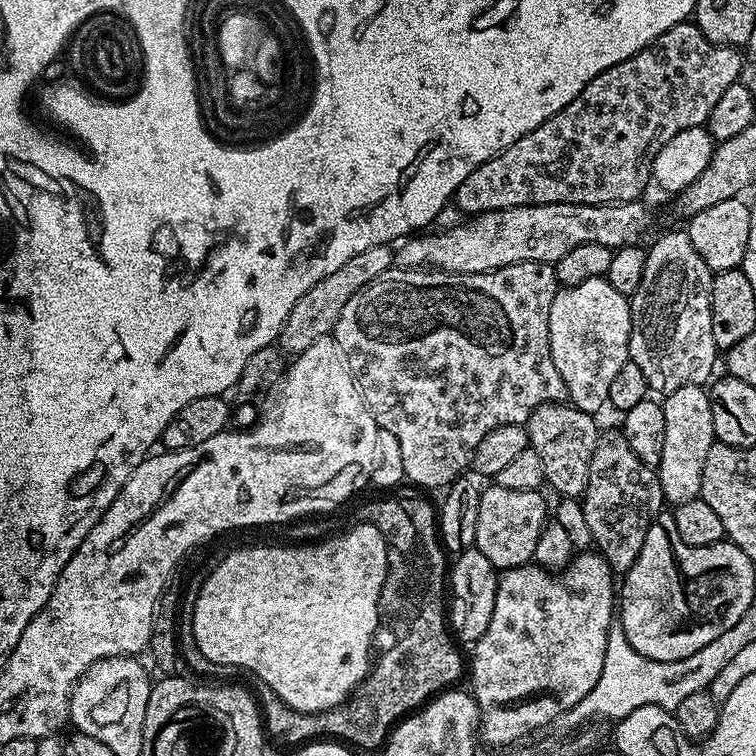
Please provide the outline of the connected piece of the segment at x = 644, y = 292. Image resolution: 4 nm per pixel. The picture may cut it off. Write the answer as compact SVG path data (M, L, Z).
M680 230L680 232L668 232L665 236L658 237L653 242L652 248L649 247L647 249L647 254L646 270L642 272L642 282L638 282L638 290L630 298L632 305L632 337L630 338L630 346L628 347L628 358L634 362L634 366L642 369L642 374L646 374L646 382L653 393L660 392L656 394L667 394L687 384L707 385L714 376L712 367L718 364L718 349L714 342L714 334L712 333L712 277L714 273L711 268L706 266L702 254L698 254L698 250L694 250L694 242L690 242L688 233L684 230Z

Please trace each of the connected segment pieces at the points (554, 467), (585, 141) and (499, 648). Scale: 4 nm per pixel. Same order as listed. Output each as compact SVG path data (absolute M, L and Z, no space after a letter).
M568 402L543 404L530 414L526 425L529 445L546 466L547 487L561 492L561 497L580 498L588 491L590 462L602 435L601 429L596 429L596 419L593 413L578 410Z
M695 23L676 24L670 30L663 32L654 42L650 42L642 50L638 50L638 54L634 54L630 58L618 62L618 66L610 66L610 70L598 74L598 78L591 80L582 90L582 94L578 94L578 98L574 98L574 102L570 102L561 112L554 114L546 122L542 122L542 126L530 130L530 134L518 138L518 142L514 142L506 150L502 150L494 158L482 162L478 166L478 170L474 170L470 174L470 178L466 178L466 182L462 182L462 186L458 186L454 197L455 207L464 214L479 214L492 212L496 208L513 208L531 204L617 204L627 200L641 199L645 195L644 187L652 180L652 163L658 150L662 150L662 146L666 146L666 142L670 142L670 138L674 138L674 134L678 134L682 130L707 125L710 114L714 110L714 106L718 106L718 100L722 98L722 94L726 94L726 90L730 90L730 86L741 79L744 61L745 57L740 48L731 48L728 44L712 44Z
M584 550L573 555L562 574L553 574L535 562L499 573L494 614L486 634L471 645L472 685L470 691L480 707L479 739L488 744L512 744L531 732L563 717L598 682L606 658L606 642L618 612L618 584L599 551Z

